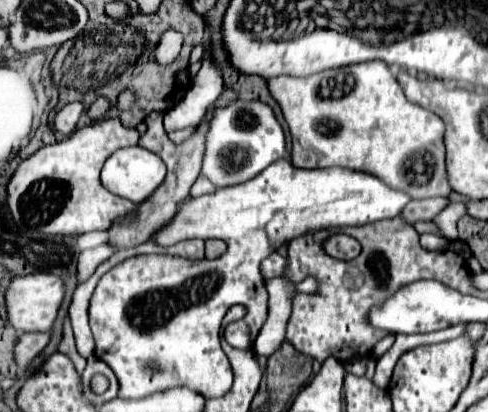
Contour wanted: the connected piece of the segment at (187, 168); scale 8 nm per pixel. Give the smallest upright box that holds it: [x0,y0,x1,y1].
[109,93,229,249]

